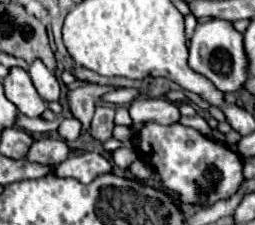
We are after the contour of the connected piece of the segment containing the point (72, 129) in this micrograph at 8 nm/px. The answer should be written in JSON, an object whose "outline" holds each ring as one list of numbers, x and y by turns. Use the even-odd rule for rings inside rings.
{"outline":[[68,118,68,120,62,120,60,128,58,128,58,134,64,138,64,140,76,140,80,136,80,130,82,130,82,124,80,120,76,118]]}

